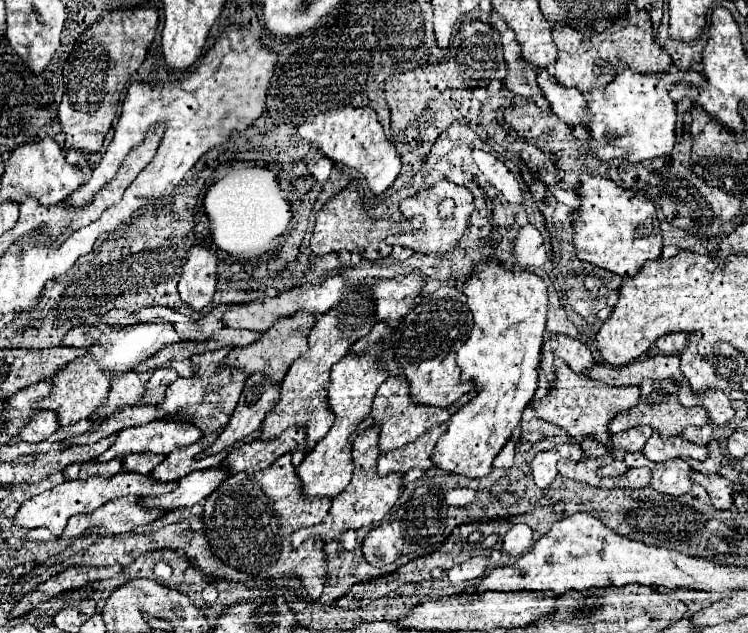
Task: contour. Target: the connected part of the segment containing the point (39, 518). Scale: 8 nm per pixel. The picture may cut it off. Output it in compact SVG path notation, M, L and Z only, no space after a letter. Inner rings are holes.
M116 473L114 477L102 479L102 477L88 477L86 481L64 481L36 497L26 499L20 509L14 515L16 525L24 527L24 529L34 529L34 527L48 527L54 535L60 535L60 531L66 527L66 521L72 515L82 515L82 513L92 513L96 511L100 505L108 503L110 499L118 499L118 497L128 497L128 495L136 495L136 497L158 497L168 493L172 487L176 487L174 483L156 483L154 479L148 479L148 475L140 475L140 473Z

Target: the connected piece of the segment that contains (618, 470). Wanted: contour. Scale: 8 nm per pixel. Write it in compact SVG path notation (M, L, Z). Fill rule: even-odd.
M616 455L610 465L600 467L600 475L602 475L602 477L620 477L620 475L624 475L626 471L628 471L628 465L624 463L624 457L622 457L622 455Z

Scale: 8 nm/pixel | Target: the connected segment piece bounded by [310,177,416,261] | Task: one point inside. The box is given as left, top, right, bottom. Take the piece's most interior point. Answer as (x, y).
(336, 228)

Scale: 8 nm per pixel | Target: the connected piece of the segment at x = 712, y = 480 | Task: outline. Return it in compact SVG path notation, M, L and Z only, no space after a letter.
M692 471L692 481L700 483L716 509L730 509L732 507L732 483L720 475L700 475L698 471Z

